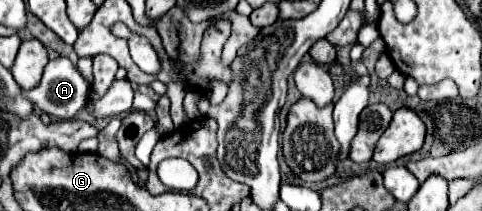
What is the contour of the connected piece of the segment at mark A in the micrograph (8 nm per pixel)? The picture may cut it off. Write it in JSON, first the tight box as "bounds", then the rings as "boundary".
{"bounds":[23,57,89,119],"boundary":[[[57,57],[47,63],[41,83],[35,89],[23,91],[23,93],[31,99],[31,103],[35,105],[37,111],[49,113],[51,117],[57,117],[57,119],[73,119],[77,115],[77,111],[83,109],[87,103],[89,83],[83,79],[83,75],[77,71],[77,67],[67,57]]]}

